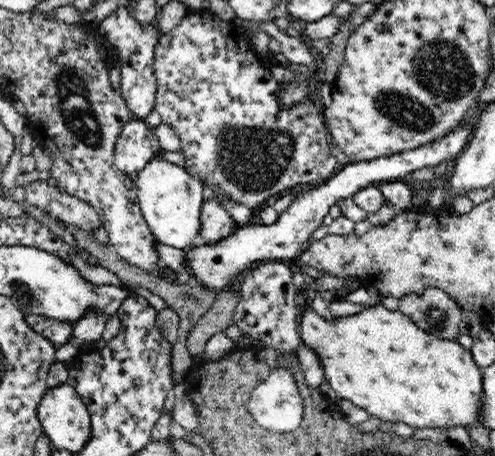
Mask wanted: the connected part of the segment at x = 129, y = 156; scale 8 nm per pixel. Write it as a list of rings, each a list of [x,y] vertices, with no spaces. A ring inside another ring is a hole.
[[[133,118],[122,126],[114,150],[114,163],[130,180],[135,180],[153,159],[161,159],[163,152],[152,127],[144,120]]]

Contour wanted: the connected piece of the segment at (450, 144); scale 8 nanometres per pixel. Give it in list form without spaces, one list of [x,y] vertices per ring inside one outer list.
[[[474,121],[471,125],[456,127],[442,139],[401,154],[360,163],[351,162],[338,173],[336,172],[322,186],[297,196],[291,206],[282,212],[273,226],[265,226],[260,223],[244,227],[237,226],[228,238],[224,238],[216,244],[186,249],[184,269],[192,271],[190,275],[193,273],[195,278],[206,287],[226,290],[228,286],[236,287],[251,266],[258,262],[276,260],[292,262],[304,250],[304,246],[313,240],[312,232],[323,225],[324,218],[329,214],[330,208],[337,206],[339,200],[352,199],[352,196],[368,186],[378,186],[395,181],[402,182],[412,172],[422,168],[433,168],[442,162],[454,159],[457,154],[466,149],[476,126],[477,122]]]

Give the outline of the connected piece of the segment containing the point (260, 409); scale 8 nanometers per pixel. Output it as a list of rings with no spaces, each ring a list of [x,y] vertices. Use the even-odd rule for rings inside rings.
[[[283,366],[272,368],[268,378],[259,382],[251,392],[247,407],[256,424],[268,432],[286,434],[286,432],[291,433],[297,430],[303,420],[304,400],[298,391],[291,368],[284,368]]]

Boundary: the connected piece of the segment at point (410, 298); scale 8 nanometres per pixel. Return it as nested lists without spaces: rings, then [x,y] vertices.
[[[426,288],[422,293],[412,293],[400,299],[397,309],[410,317],[426,333],[444,340],[458,340],[458,325],[462,320],[460,305],[444,290],[438,288]]]

